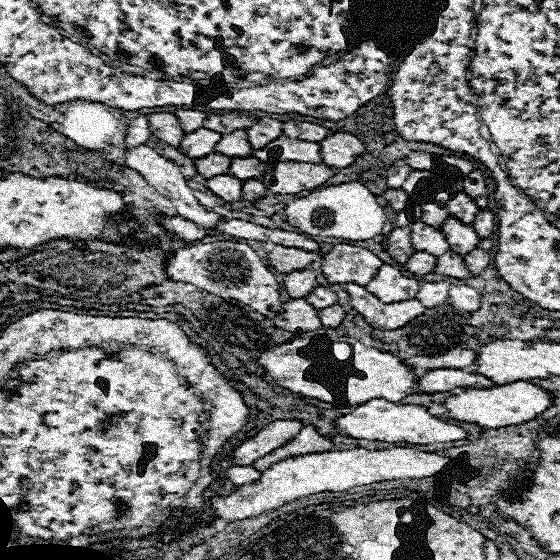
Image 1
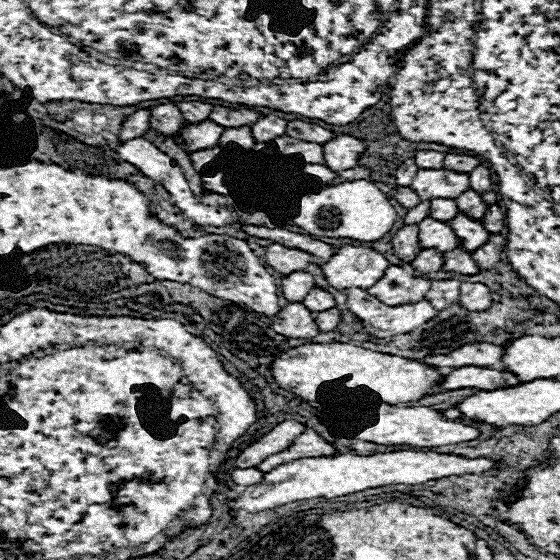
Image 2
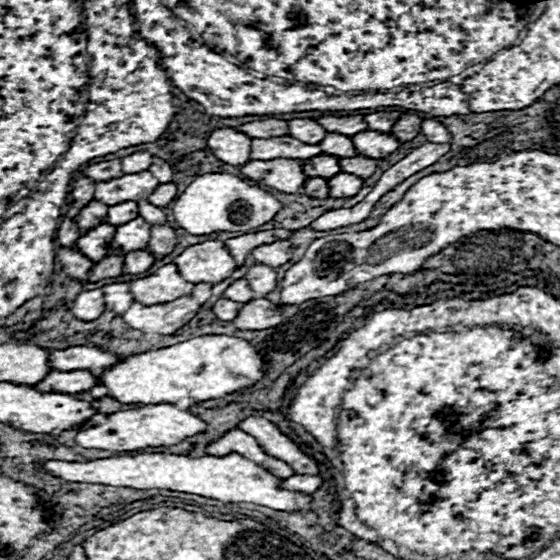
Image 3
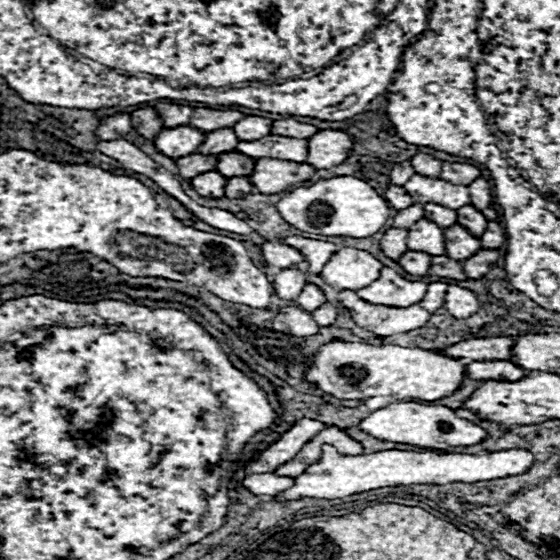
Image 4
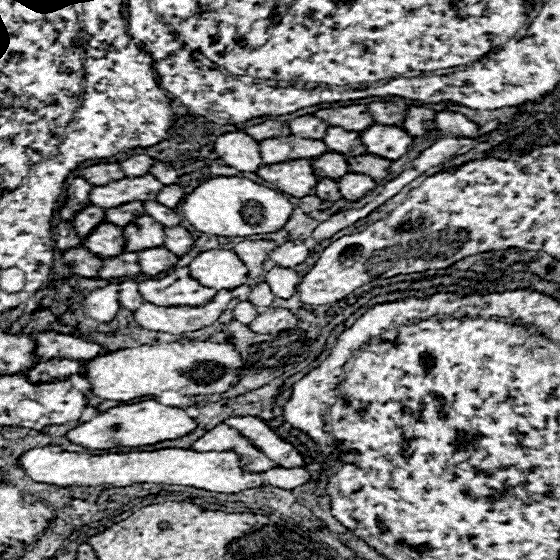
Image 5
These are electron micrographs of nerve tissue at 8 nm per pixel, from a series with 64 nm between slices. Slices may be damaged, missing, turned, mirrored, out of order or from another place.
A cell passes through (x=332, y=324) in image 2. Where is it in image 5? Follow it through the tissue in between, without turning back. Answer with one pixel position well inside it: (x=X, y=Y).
(x=243, y=313)

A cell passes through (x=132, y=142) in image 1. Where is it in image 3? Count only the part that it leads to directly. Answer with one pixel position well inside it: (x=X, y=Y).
(x=433, y=131)

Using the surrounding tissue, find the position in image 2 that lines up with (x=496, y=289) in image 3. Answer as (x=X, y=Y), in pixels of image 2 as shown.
(x=70, y=305)

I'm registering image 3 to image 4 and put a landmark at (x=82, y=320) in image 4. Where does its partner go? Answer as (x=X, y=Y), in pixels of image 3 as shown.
(x=482, y=314)

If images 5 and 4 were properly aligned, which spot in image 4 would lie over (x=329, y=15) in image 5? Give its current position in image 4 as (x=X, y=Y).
(x=222, y=19)

